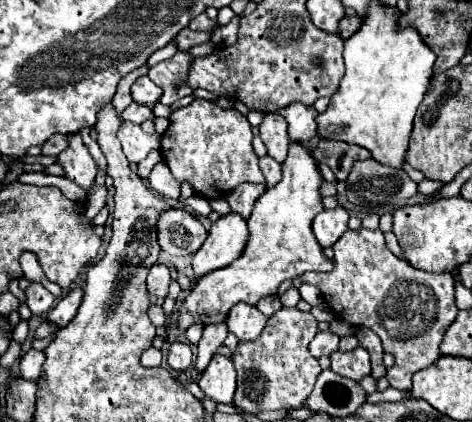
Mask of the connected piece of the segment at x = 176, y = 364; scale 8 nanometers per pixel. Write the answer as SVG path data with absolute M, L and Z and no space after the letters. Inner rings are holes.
M171 344L169 346L169 354L167 354L167 362L175 372L185 372L191 368L193 362L193 352L189 348L189 344Z

